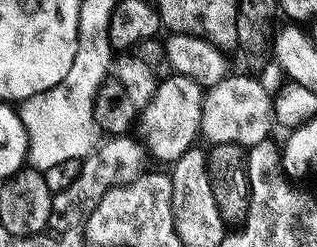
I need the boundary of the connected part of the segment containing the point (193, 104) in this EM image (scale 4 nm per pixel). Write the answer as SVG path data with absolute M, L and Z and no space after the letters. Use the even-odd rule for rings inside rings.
M174 72L160 79L153 97L144 103L139 114L139 131L144 145L155 150L180 152L198 145L207 118L207 90L184 72Z

